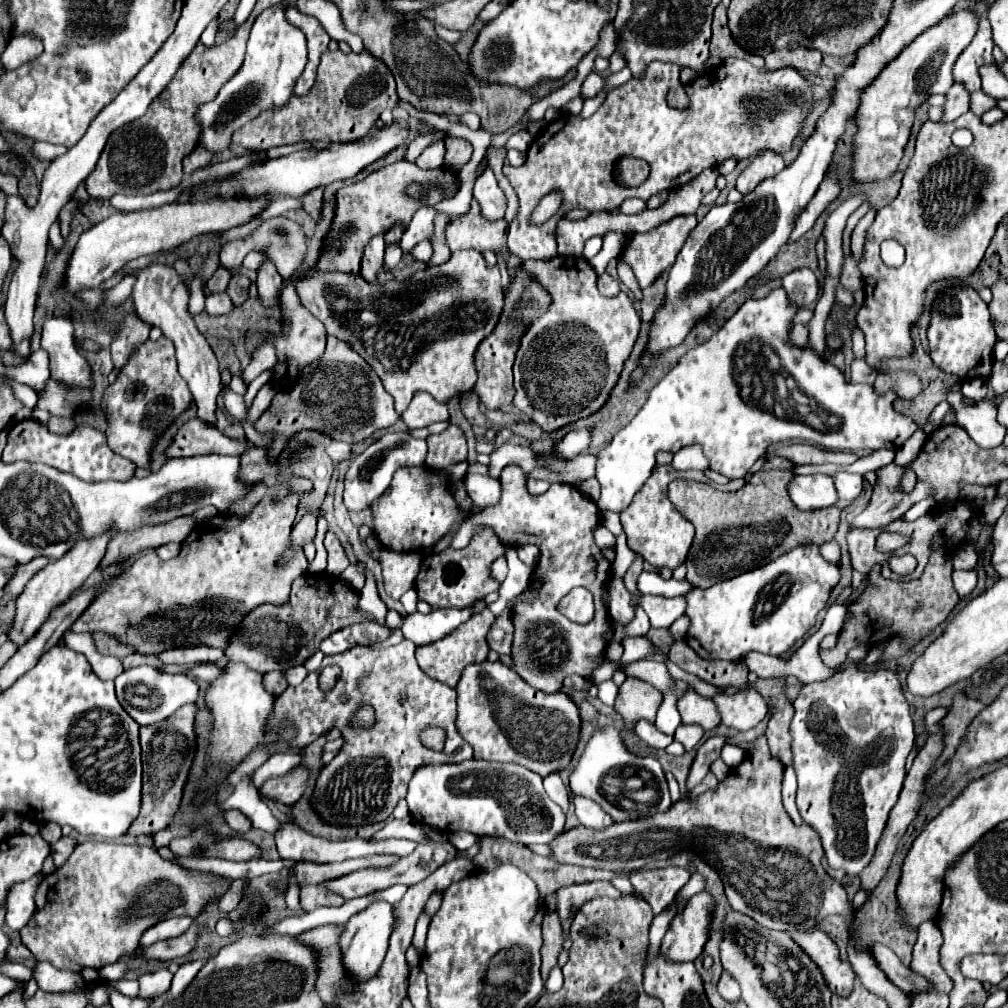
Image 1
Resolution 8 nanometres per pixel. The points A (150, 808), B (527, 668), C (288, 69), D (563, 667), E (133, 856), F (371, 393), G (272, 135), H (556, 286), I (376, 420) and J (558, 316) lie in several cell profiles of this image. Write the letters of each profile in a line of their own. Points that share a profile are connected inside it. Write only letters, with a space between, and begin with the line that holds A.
A
B D
C
E
F I
G
H J

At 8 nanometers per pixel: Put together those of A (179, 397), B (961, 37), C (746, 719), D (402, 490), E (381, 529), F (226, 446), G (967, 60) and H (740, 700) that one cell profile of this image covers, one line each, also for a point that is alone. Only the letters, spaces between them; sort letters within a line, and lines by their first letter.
A
B
C H
D E
F
G

